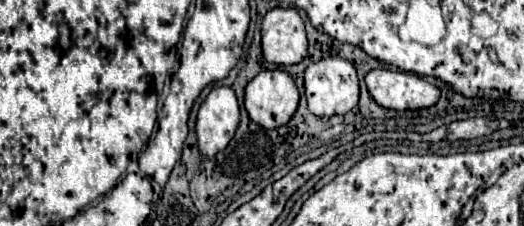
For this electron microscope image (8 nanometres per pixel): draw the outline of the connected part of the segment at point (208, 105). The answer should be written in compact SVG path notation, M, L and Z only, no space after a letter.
M230 86L212 88L198 110L196 134L198 148L204 158L212 158L232 140L240 122L236 94Z

